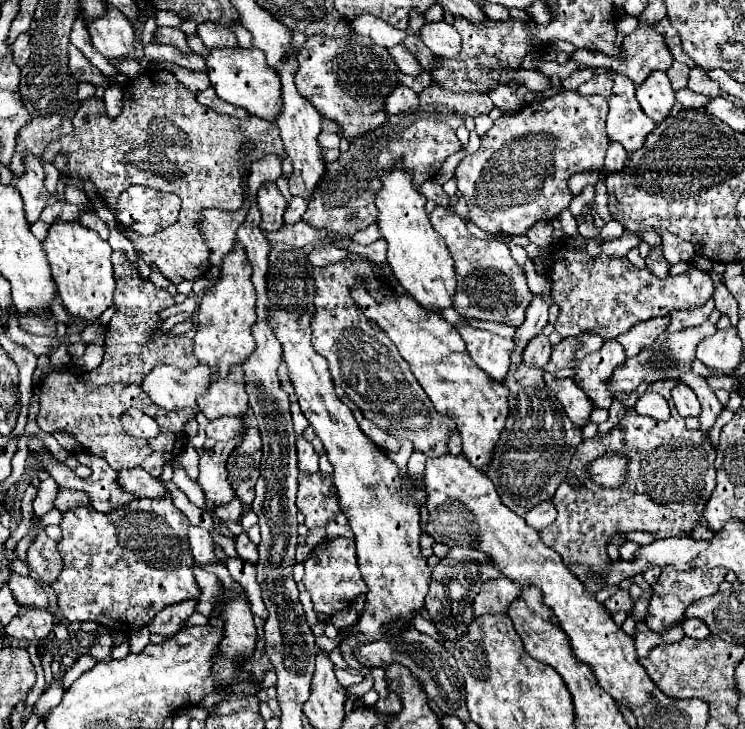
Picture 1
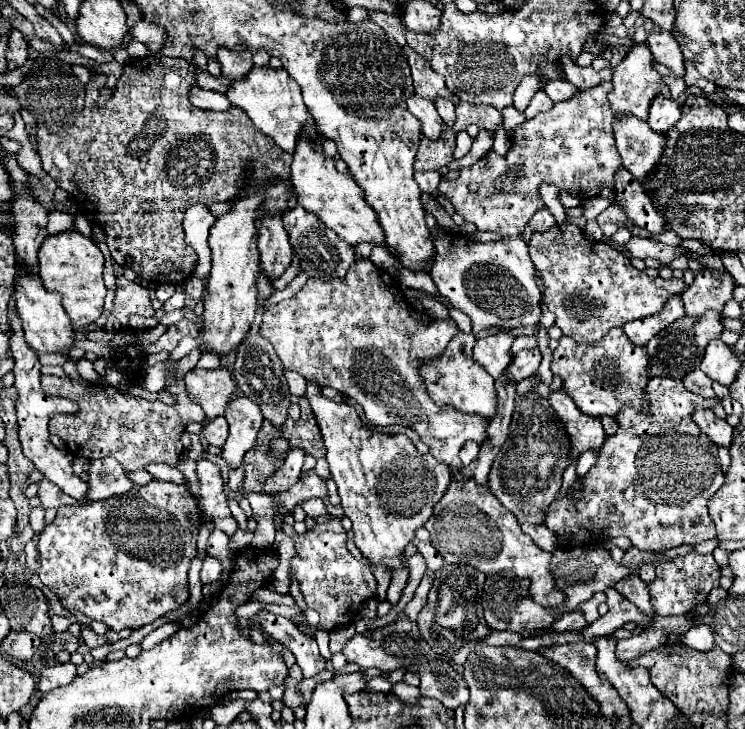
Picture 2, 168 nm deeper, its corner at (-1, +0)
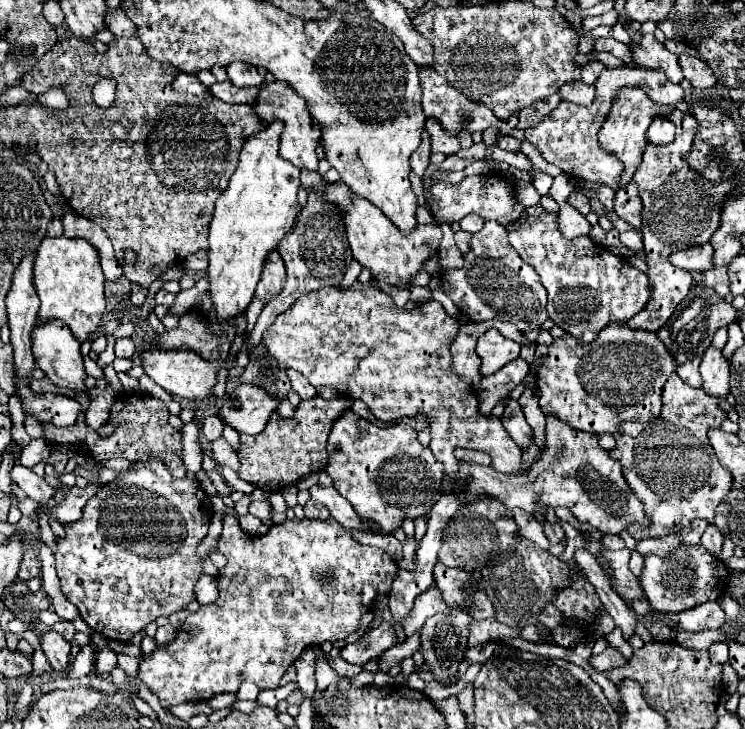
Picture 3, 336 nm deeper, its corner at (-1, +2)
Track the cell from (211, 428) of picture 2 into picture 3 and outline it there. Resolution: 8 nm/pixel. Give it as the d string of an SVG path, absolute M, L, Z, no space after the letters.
M208 416L204 422L202 422L202 434L208 442L214 442L222 436L222 430L224 430L224 422L218 418L218 416Z

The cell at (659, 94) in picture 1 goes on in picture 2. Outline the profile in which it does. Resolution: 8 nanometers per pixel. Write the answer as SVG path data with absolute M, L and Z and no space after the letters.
M656 96L650 106L648 126L652 126L654 132L666 136L668 130L674 128L678 120L680 120L680 104L674 100L668 100L664 96Z

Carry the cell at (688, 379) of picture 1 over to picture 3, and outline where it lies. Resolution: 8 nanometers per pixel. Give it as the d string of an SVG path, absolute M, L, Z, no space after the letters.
M692 358L692 362L686 362L684 366L680 366L676 372L678 376L692 388L702 388L702 378L700 378L700 372L698 372L698 366L700 366L700 358Z

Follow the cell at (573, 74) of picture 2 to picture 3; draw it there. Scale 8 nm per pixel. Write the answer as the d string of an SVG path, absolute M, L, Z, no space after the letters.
M588 62L588 64L584 64L582 66L582 82L584 84L594 84L602 70L604 70L602 62Z

